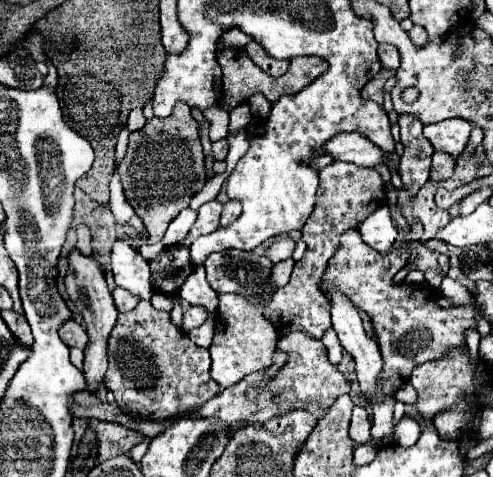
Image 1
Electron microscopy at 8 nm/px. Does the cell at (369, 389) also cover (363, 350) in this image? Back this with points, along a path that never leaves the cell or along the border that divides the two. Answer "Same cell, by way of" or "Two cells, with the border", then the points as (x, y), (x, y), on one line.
Same cell, by way of (371, 368)

